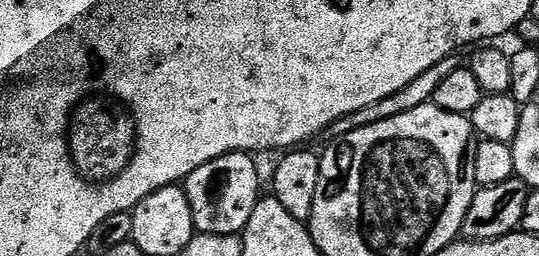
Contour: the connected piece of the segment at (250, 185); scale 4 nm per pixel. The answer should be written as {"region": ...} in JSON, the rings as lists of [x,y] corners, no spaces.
{"region":[[[250,153],[226,154],[212,162],[201,164],[185,180],[189,208],[193,212],[193,224],[200,234],[242,235],[253,208],[257,208],[261,197],[259,170]]]}

